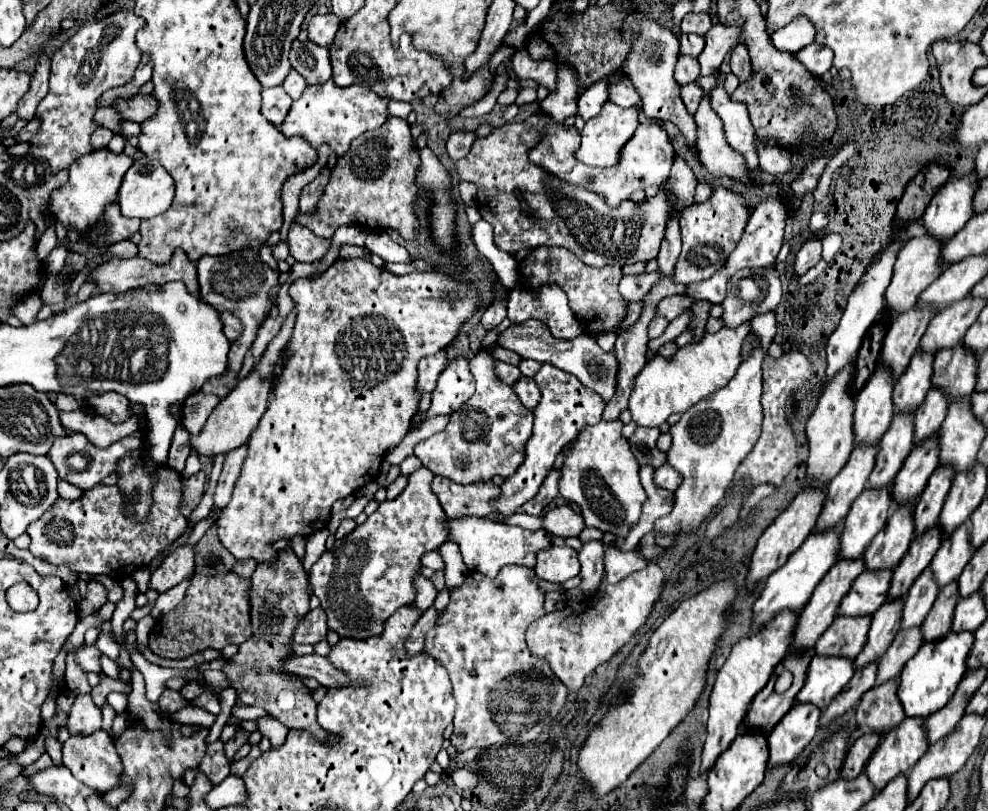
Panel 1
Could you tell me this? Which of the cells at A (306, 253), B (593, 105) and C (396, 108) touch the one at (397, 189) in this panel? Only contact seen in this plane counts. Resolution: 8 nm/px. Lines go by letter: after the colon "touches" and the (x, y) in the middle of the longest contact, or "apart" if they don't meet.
A: touches (310, 231)
B: apart
C: touches (397, 116)

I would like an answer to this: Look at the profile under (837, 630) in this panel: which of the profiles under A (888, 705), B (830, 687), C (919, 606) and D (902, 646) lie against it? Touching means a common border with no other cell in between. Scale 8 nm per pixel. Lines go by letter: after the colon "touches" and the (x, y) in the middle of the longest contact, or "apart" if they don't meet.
A: apart
B: touches (835, 655)
C: apart
D: apart

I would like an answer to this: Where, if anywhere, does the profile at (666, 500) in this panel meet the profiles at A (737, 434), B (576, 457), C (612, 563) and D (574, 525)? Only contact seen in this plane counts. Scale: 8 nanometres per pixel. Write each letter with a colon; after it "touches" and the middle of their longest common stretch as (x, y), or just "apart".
A: touches (667, 513)
B: touches (641, 505)
C: touches (623, 550)
D: apart

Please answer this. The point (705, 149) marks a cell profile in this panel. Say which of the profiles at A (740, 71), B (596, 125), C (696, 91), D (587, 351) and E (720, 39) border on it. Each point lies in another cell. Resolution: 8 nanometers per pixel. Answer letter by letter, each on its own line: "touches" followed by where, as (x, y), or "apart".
A: apart
B: apart
C: touches (702, 98)
D: apart
E: touches (709, 75)

